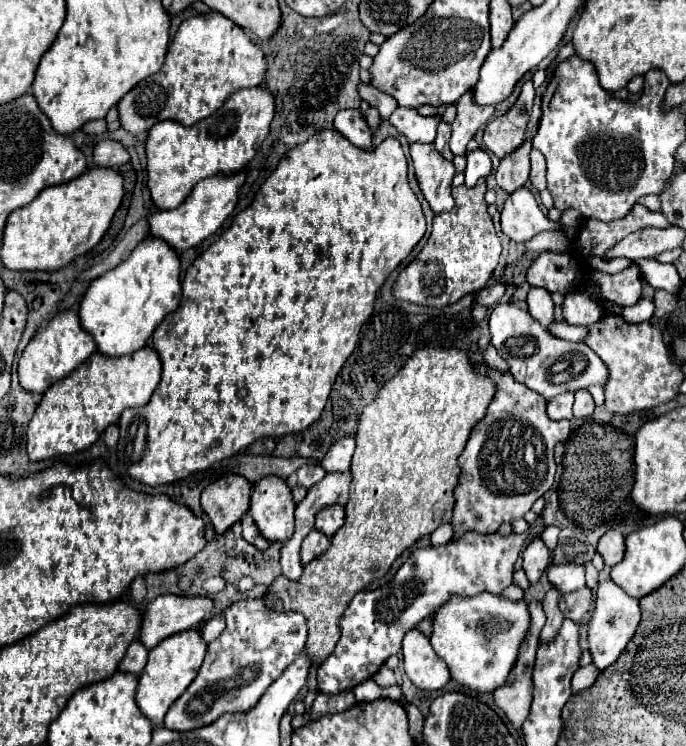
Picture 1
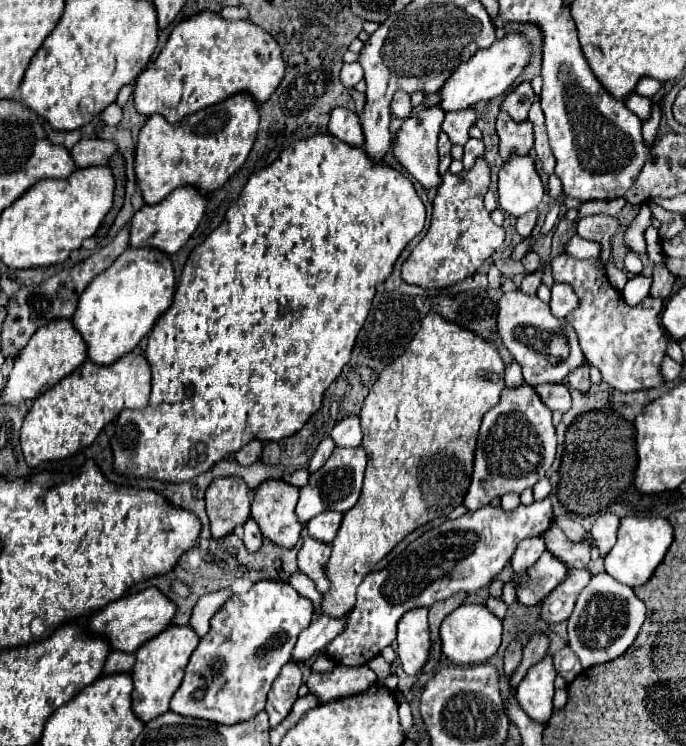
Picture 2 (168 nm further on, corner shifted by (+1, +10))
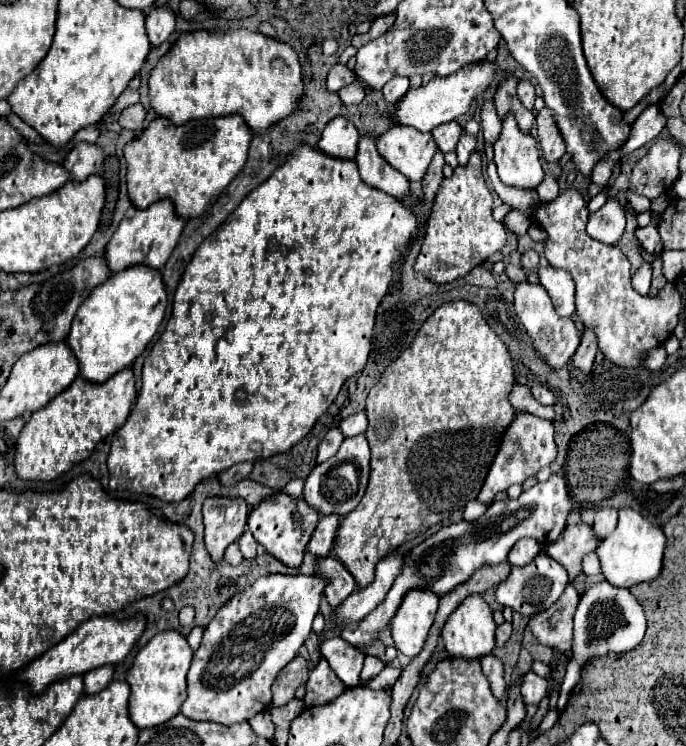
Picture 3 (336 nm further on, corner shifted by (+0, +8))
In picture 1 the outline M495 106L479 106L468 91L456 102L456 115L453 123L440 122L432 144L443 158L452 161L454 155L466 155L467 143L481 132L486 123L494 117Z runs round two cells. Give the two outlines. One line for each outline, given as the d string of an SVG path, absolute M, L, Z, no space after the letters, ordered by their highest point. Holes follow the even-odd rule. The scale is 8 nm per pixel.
M468 91L456 102L456 115L451 123L450 150L454 155L466 155L467 143L481 132L494 117L495 106L479 106Z
M440 122L437 129L437 134L432 144L437 148L443 158L452 161L454 158L453 152L451 152L449 144L451 137L451 125L449 123Z

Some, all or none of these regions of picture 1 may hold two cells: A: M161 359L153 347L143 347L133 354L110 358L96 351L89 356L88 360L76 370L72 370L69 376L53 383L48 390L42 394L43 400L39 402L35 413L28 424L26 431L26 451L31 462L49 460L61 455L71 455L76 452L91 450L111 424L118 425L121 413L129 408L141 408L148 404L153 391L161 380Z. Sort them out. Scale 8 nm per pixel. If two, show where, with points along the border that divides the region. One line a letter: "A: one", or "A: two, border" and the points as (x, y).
A: one

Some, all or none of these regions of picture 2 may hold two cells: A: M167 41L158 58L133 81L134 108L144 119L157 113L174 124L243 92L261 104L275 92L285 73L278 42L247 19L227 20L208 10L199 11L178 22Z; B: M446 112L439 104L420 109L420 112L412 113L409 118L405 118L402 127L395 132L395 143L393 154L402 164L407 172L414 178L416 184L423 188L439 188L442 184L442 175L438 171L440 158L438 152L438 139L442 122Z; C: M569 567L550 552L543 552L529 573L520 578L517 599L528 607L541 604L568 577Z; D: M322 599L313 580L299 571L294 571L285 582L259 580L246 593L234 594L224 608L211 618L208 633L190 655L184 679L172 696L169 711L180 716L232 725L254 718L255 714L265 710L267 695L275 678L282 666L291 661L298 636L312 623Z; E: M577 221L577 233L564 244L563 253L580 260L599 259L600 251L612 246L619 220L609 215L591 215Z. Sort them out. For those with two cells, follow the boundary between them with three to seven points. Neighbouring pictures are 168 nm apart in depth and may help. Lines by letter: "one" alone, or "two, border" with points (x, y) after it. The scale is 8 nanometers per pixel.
A: one
B: one
C: one
D: two, border (287, 580), (302, 596), (311, 602), (317, 612)
E: two, border (577, 232), (581, 237), (595, 240), (602, 249)

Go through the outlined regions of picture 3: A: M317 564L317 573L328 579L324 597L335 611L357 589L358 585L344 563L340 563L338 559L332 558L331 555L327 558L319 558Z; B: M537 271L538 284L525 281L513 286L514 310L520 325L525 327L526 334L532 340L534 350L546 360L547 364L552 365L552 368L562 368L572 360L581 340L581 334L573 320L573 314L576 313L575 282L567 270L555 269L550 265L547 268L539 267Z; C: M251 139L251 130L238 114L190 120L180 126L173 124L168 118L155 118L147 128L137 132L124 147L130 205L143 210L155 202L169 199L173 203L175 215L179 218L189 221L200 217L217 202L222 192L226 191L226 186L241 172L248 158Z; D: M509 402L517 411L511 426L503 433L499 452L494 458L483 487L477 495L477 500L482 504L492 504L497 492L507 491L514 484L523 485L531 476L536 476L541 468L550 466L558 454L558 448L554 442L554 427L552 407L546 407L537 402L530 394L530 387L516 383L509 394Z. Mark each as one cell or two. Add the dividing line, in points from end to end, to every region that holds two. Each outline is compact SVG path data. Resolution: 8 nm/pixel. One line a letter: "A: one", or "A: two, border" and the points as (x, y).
A: one
B: two, border (539, 282), (548, 293), (554, 308), (561, 315), (572, 317)
C: one
D: two, border (517, 412), (531, 413), (551, 420)

